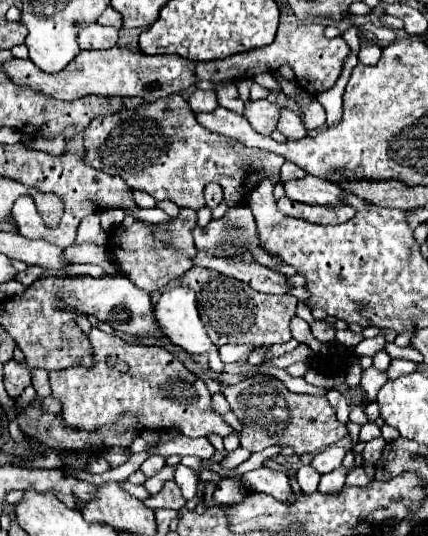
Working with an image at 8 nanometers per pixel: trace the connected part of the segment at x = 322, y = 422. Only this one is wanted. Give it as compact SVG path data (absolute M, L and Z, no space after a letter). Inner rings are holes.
M257 374L239 384L227 386L223 396L231 404L235 416L243 420L245 428L239 438L241 448L249 452L261 452L267 446L283 444L295 448L295 454L317 454L349 434L345 424L337 420L327 396L293 394L285 388L283 382L271 376Z

